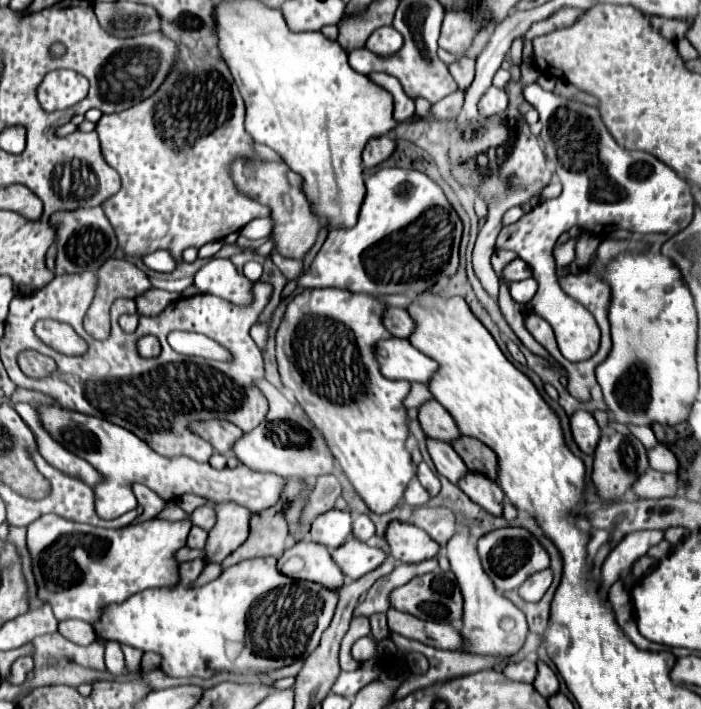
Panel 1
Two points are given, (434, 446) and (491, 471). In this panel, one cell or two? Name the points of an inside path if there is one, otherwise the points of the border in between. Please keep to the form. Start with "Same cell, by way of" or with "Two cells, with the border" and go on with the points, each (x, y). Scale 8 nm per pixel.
Two cells, with the border (451, 443), (453, 450), (457, 452), (457, 454), (461, 457), (461, 460), (463, 460), (463, 462), (467, 465), (467, 468), (469, 470)

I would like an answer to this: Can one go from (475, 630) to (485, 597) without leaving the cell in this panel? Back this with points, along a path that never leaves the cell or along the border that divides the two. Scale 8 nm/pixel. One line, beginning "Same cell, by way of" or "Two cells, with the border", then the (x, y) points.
Same cell, by way of (485, 635)

